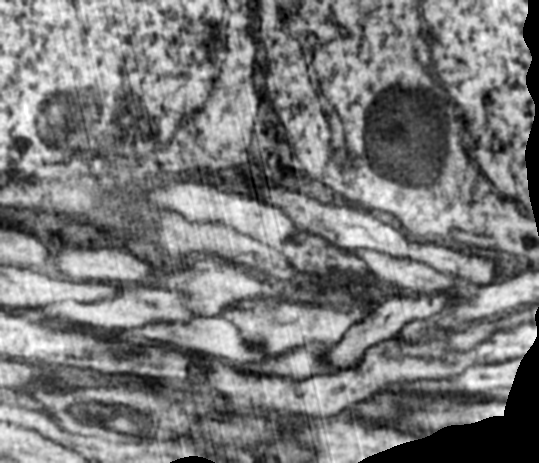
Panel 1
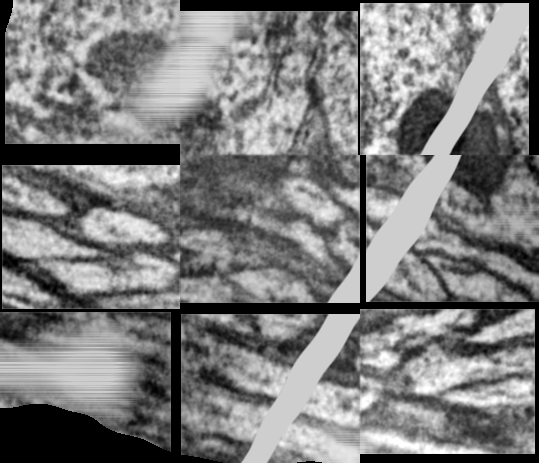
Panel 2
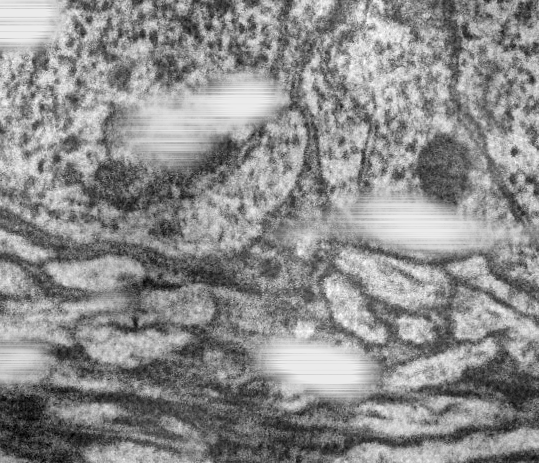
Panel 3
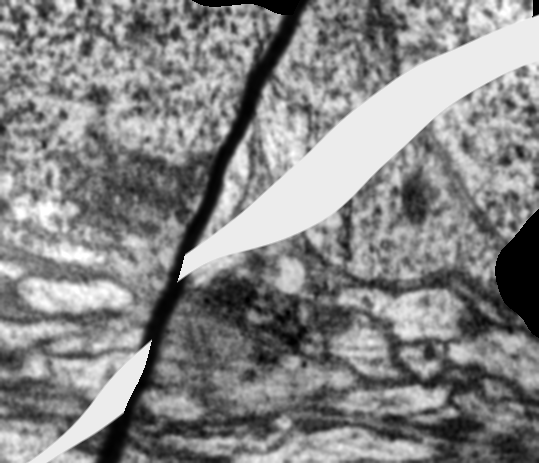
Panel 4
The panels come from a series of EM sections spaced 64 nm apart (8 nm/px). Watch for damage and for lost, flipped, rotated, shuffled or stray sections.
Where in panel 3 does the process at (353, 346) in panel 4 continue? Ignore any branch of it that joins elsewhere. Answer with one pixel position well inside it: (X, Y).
(351, 309)

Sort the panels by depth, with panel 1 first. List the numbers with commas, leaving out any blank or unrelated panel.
1, 2, 3, 4

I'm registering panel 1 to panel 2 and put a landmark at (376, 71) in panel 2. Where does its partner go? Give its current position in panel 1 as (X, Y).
(327, 77)

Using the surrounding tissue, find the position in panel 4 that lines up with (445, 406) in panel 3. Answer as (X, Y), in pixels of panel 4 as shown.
(442, 436)

